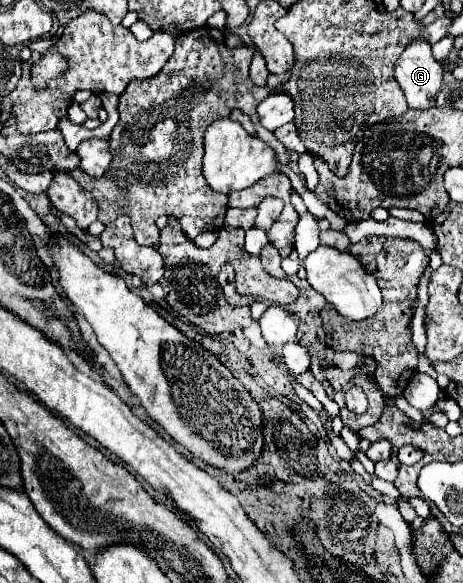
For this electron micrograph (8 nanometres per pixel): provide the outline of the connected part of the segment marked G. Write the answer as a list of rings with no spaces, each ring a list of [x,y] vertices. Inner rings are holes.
[[[414,40],[396,60],[394,78],[404,90],[408,108],[428,110],[434,96],[442,88],[444,68],[432,56],[432,46],[426,40]]]

